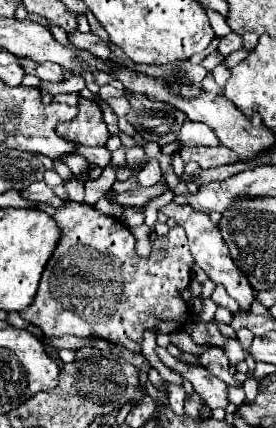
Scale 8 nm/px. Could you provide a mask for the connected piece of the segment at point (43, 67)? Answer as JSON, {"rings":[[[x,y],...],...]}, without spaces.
{"rings":[[[21,60],[21,68],[25,70],[25,74],[35,74],[41,80],[49,80],[49,82],[61,82],[63,80],[63,68],[57,64],[33,64],[33,60]]]}

